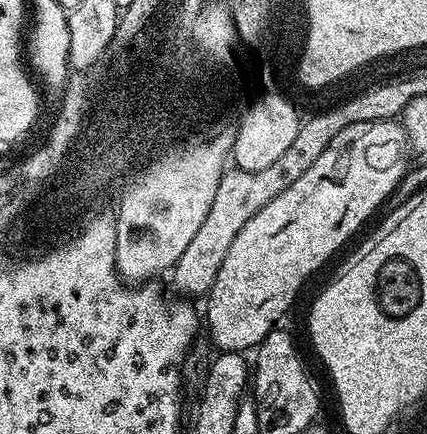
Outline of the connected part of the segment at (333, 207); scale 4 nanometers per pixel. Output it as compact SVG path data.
M386 120L383 122L355 122L347 124L347 128L343 128L343 132L339 132L339 136L335 136L335 140L331 140L331 144L319 156L319 160L315 160L315 164L311 164L311 168L307 168L307 172L303 172L303 176L299 176L299 180L295 180L295 184L291 184L291 188L281 190L275 196L275 200L271 200L271 204L263 204L263 208L259 208L259 212L255 212L255 216L251 216L251 220L247 220L247 224L243 224L243 228L239 230L239 236L235 236L235 240L231 240L231 248L227 248L227 256L223 256L223 264L219 264L219 276L215 276L215 284L211 284L207 295L205 310L203 306L203 322L209 325L209 338L218 347L221 352L249 352L262 342L268 334L278 325L277 322L289 309L293 306L293 301L297 298L297 293L301 290L301 285L376 212L377 206L384 207L387 199L401 185L401 180L407 171L405 164L405 154L407 155L407 143L405 140L405 130L401 127L400 121Z

